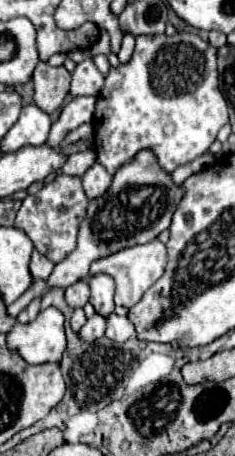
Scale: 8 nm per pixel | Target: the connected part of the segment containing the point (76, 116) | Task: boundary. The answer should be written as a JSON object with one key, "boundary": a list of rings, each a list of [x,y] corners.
{"boundary":[[[78,95],[74,97],[60,113],[58,121],[54,121],[50,137],[48,137],[48,145],[50,147],[58,147],[60,141],[64,139],[64,135],[70,129],[76,129],[82,123],[90,123],[94,117],[94,105],[96,105],[96,97],[92,95]]]}

